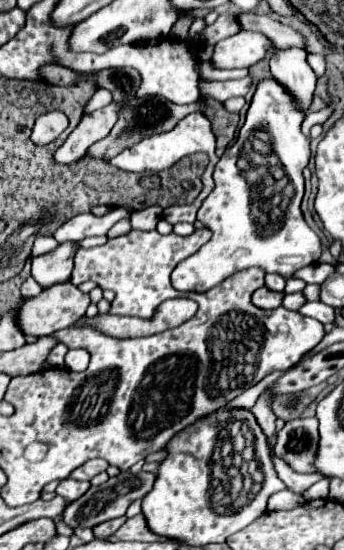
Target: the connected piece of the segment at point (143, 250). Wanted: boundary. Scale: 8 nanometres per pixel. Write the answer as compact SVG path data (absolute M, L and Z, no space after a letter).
M207 228L195 230L191 236L161 236L157 230L131 230L123 236L109 238L103 246L89 250L81 248L75 256L75 268L70 282L78 286L84 281L91 280L101 288L113 290L115 302L111 304L109 314L149 319L161 302L181 296L181 292L171 286L169 274L181 260L189 258L189 254L195 254L195 248L201 248L201 244L205 244L207 240L211 240L211 232Z

